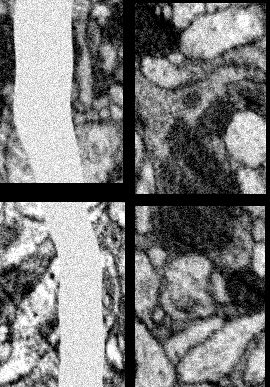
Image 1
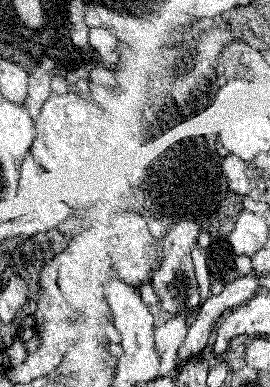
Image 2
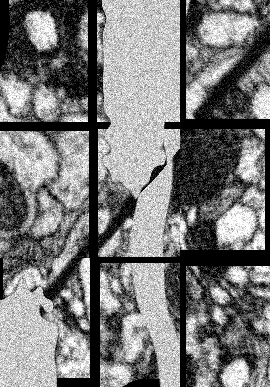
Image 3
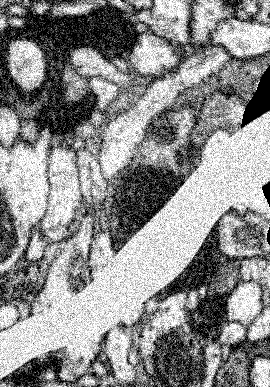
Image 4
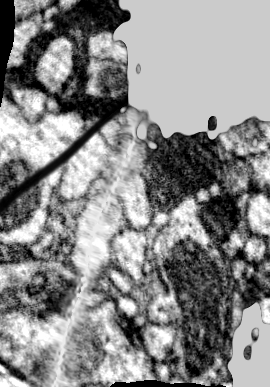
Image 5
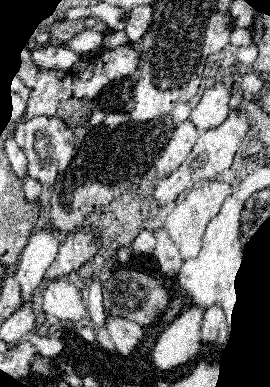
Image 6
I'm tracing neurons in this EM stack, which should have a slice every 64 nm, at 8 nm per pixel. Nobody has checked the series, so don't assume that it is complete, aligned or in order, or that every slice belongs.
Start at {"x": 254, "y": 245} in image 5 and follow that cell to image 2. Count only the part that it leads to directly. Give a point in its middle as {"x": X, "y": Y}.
{"x": 243, "y": 264}

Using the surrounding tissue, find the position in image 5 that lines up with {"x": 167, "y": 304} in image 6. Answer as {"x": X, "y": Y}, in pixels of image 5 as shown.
{"x": 78, "y": 90}

